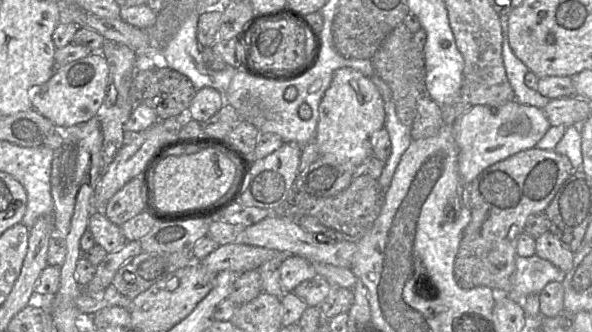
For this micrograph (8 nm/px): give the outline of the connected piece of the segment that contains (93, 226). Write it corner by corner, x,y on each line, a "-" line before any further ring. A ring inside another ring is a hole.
102,210
93,211
90,215
88,231
92,233
96,244
101,246
107,254
119,251
128,242
120,227
112,223

